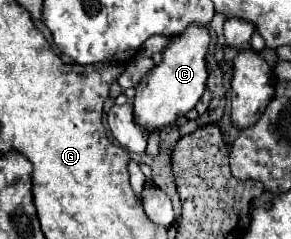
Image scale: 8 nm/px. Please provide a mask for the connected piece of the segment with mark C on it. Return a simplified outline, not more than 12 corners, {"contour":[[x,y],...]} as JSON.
{"contour":[[207,27],[173,37],[137,85],[147,133],[173,127],[207,81]]}

